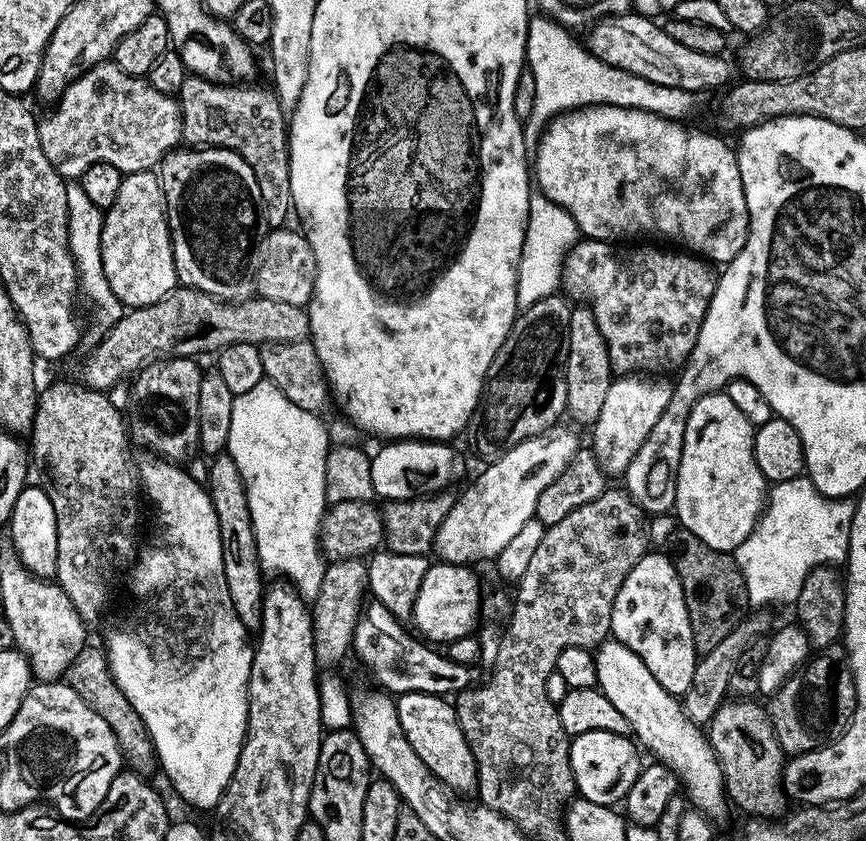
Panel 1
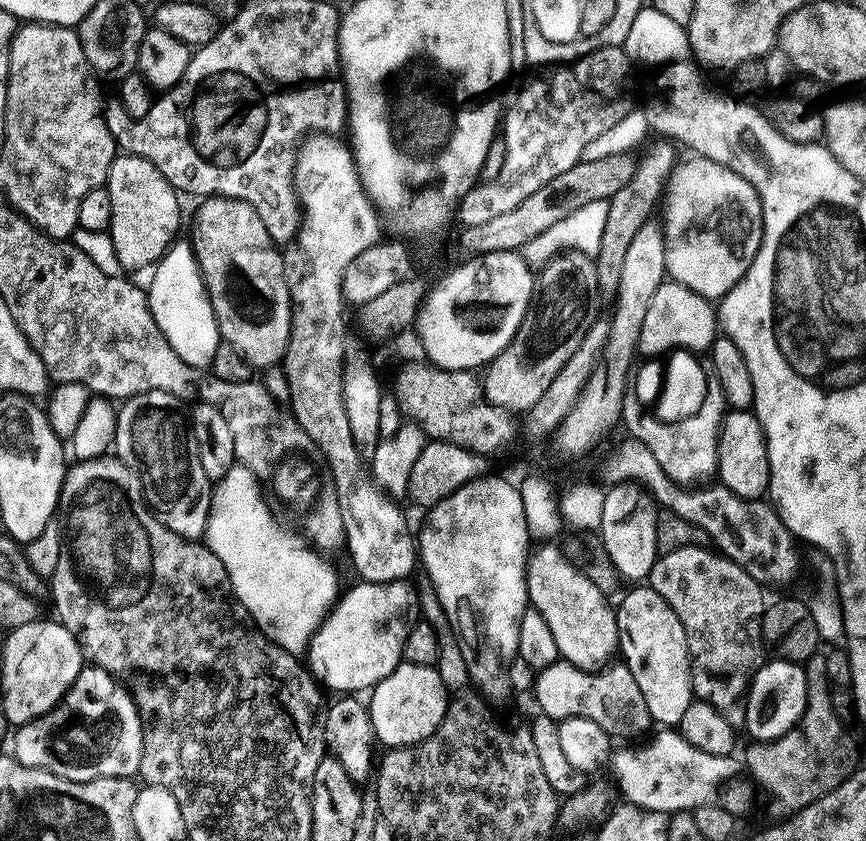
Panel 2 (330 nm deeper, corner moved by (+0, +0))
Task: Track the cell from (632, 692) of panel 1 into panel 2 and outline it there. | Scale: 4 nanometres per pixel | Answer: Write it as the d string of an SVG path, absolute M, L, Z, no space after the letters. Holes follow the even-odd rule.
M540 546L531 553L528 562L528 599L531 607L546 618L546 626L550 626L550 634L554 634L554 642L558 642L558 650L561 657L567 663L578 666L587 672L595 672L603 669L617 655L620 647L620 631L616 625L616 614L613 605L608 605L609 597L590 582L575 567L556 546Z

